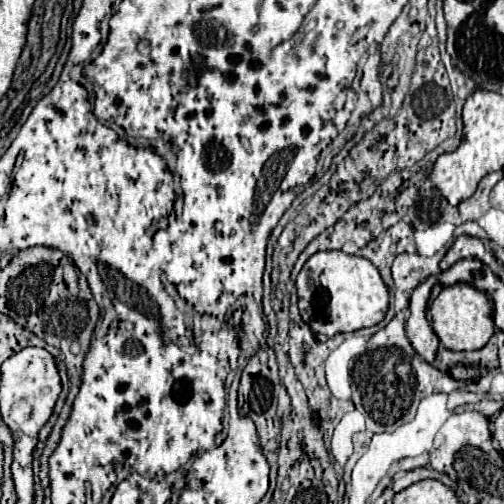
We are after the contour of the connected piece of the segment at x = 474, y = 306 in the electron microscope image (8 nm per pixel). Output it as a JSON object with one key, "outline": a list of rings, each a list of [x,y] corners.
{"outline":[[[458,283],[452,287],[444,287],[442,293],[430,305],[432,327],[438,335],[440,343],[450,351],[476,351],[482,349],[490,337],[494,335],[494,311],[488,297],[472,285]]]}

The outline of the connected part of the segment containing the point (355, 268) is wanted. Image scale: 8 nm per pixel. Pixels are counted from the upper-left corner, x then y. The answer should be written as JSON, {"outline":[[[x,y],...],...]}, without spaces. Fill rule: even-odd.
{"outline":[[[320,251],[312,255],[304,263],[296,287],[300,315],[316,335],[334,337],[338,333],[374,327],[388,311],[390,293],[378,269],[368,259],[346,255],[344,251]]]}

